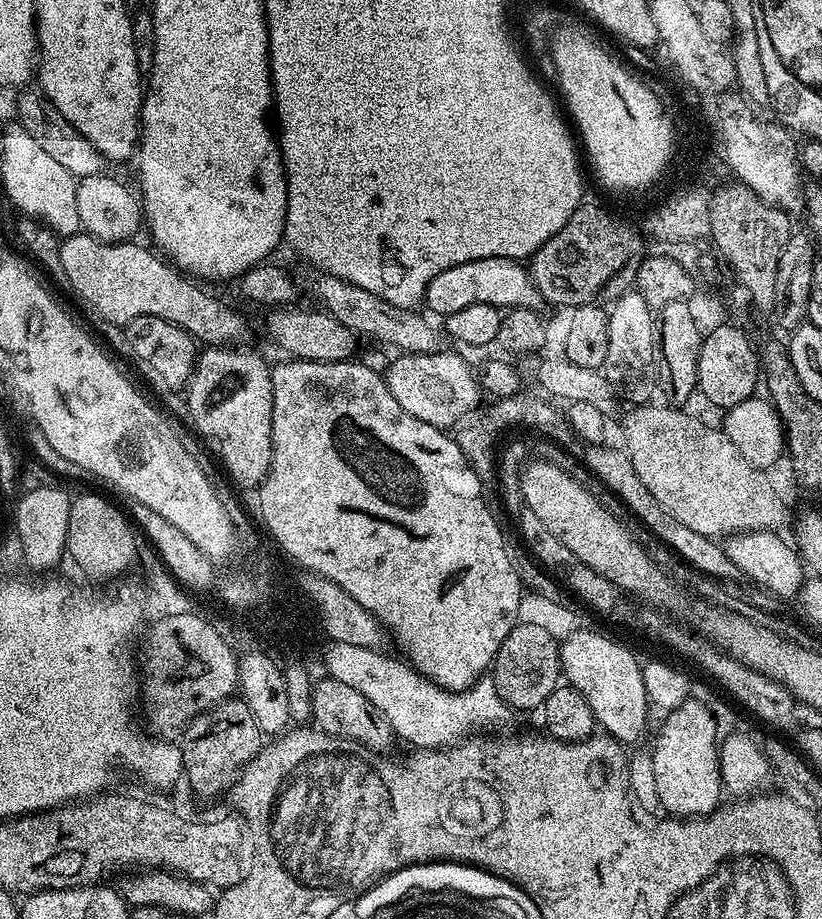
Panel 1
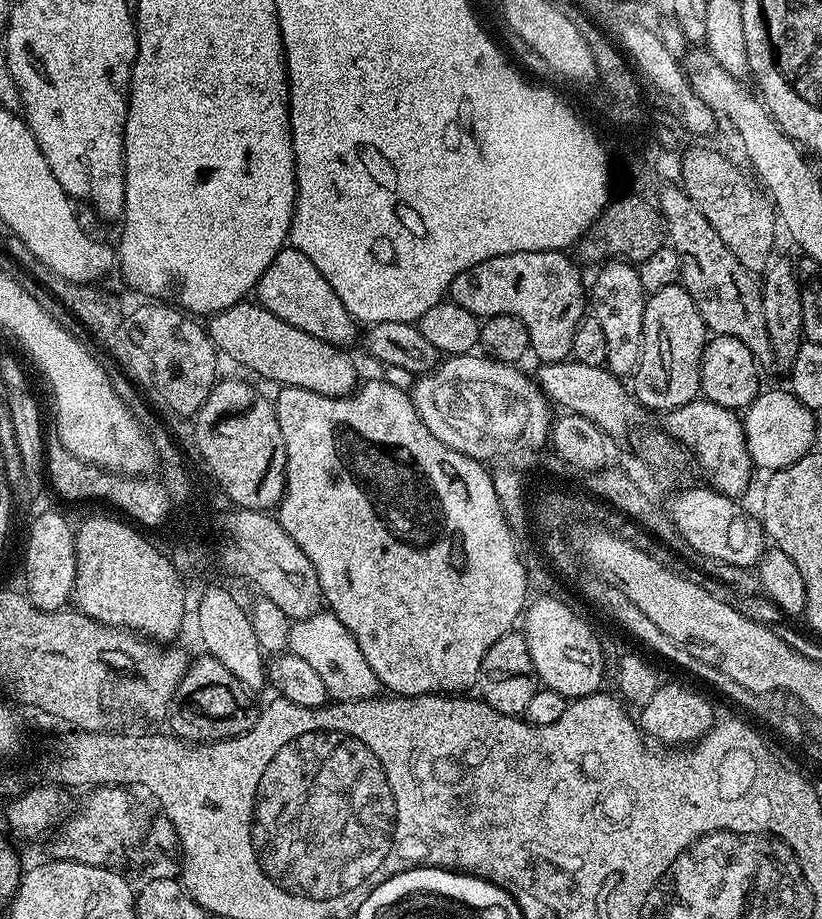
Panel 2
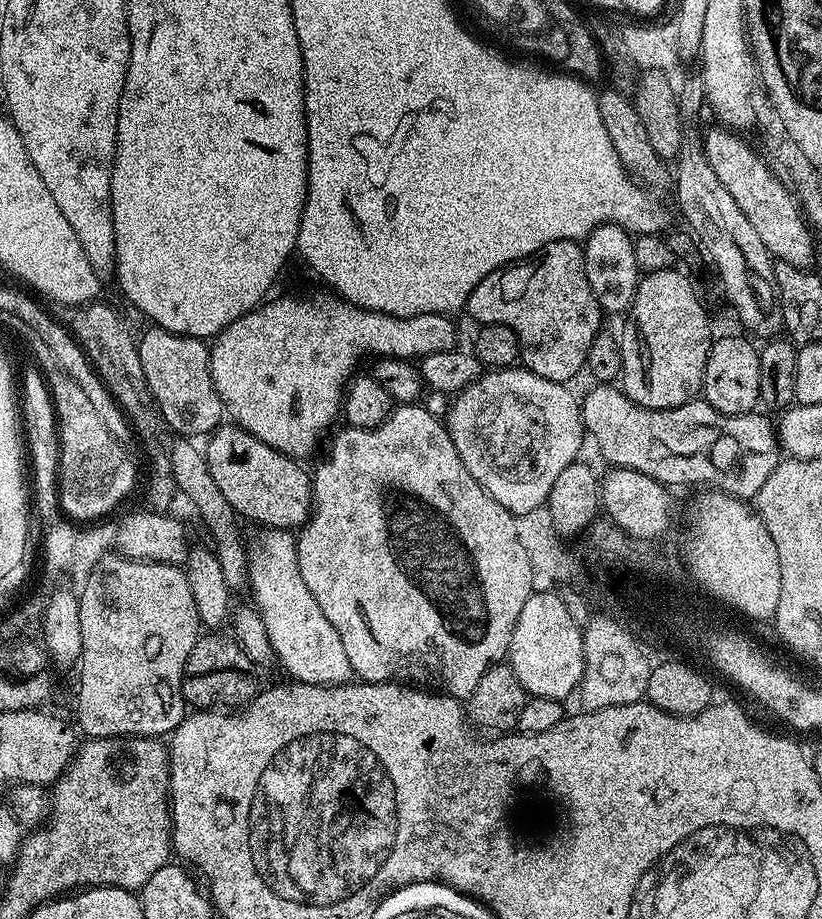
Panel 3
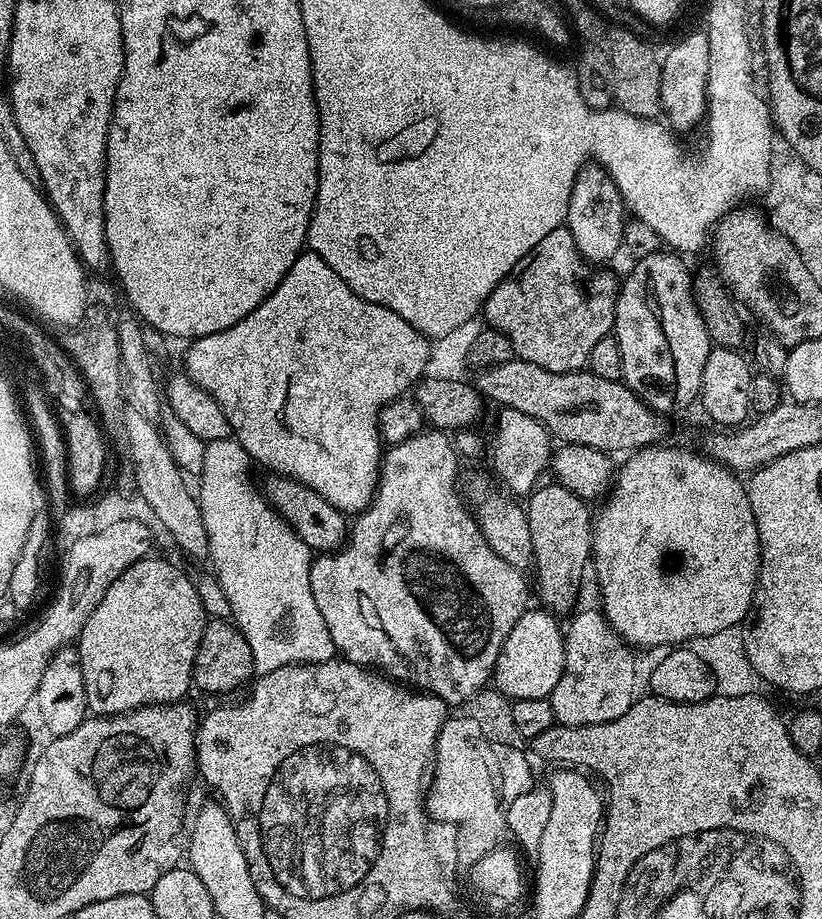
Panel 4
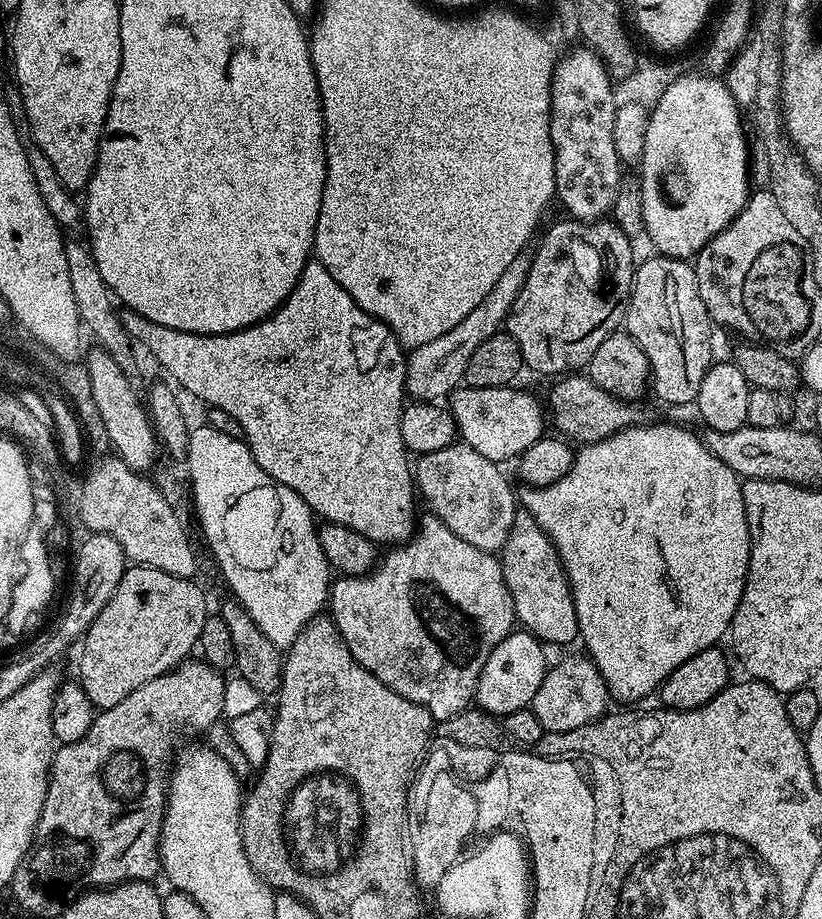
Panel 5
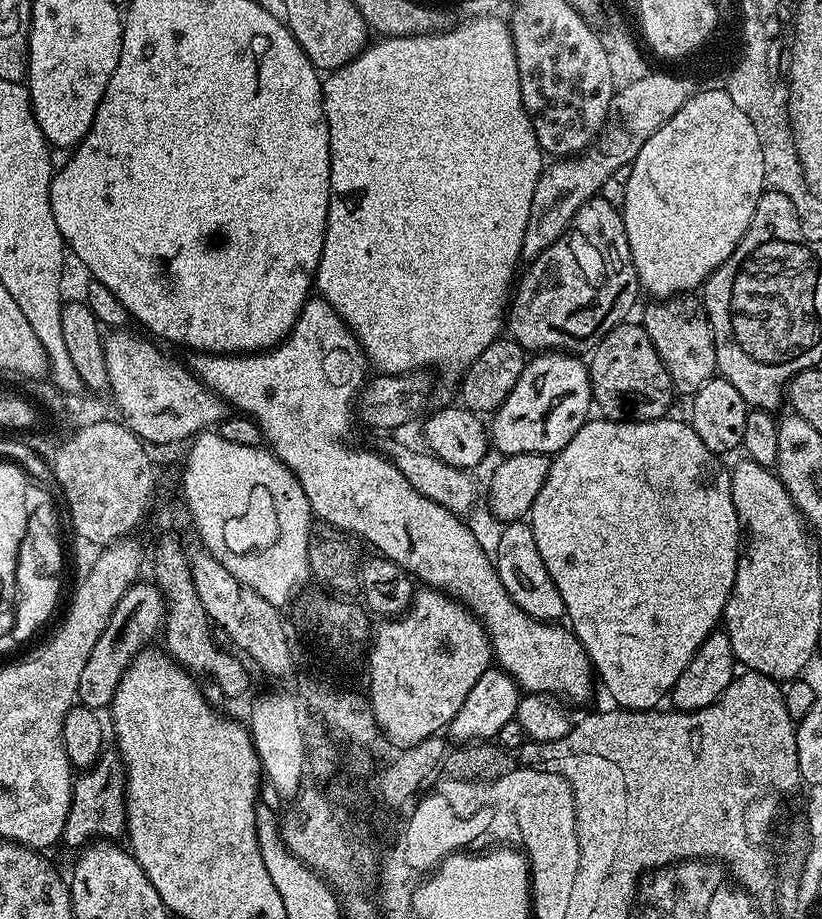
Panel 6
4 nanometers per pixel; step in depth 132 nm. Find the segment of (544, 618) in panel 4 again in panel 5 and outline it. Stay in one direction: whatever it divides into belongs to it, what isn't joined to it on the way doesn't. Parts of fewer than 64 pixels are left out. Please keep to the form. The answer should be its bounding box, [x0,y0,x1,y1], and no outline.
[474,630,550,718]

